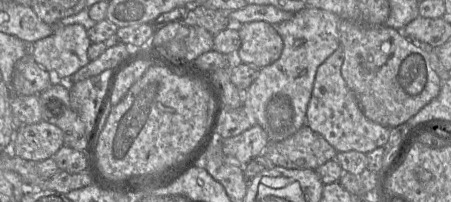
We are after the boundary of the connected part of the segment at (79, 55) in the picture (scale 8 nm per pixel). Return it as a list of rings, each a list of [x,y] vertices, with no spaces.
[[[80,24],[53,25],[54,32],[30,45],[34,61],[57,81],[66,82],[90,62],[88,49],[92,42]]]

